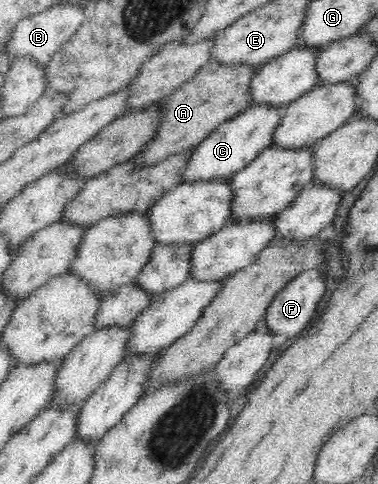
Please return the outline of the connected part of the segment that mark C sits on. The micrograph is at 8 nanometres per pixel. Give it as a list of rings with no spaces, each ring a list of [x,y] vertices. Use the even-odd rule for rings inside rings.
[[[267,105],[249,106],[228,121],[221,123],[200,143],[197,143],[185,159],[185,166],[179,173],[179,183],[196,181],[217,181],[230,179],[232,174],[248,165],[262,150],[271,144],[272,130],[277,126],[282,109]]]

